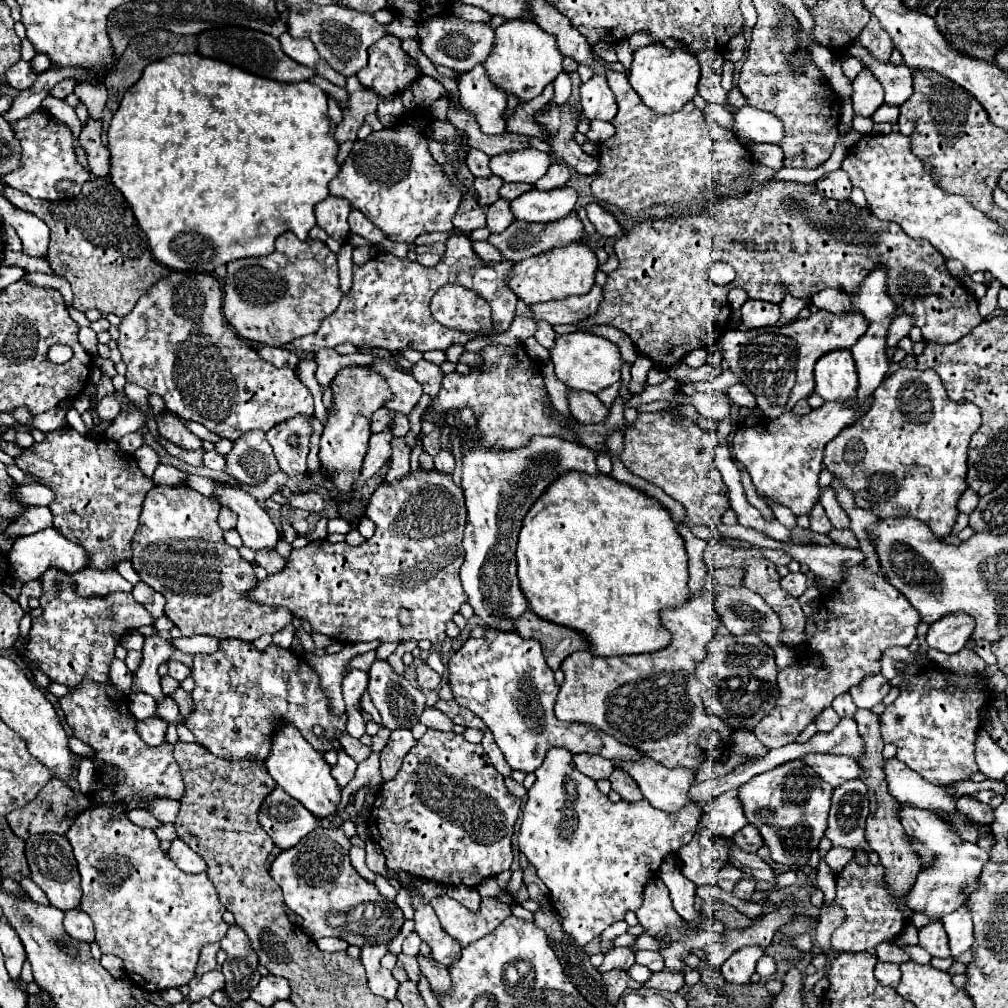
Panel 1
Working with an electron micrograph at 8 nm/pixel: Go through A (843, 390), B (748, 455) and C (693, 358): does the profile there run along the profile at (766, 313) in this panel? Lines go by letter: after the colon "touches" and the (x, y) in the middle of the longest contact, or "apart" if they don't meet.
A: apart
B: apart
C: apart

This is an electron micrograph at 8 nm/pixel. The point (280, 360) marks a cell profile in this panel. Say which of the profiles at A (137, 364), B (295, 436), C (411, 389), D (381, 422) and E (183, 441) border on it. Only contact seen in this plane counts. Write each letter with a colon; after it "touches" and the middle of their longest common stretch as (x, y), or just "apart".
A: touches (271, 362)
B: apart
C: apart
D: apart
E: apart

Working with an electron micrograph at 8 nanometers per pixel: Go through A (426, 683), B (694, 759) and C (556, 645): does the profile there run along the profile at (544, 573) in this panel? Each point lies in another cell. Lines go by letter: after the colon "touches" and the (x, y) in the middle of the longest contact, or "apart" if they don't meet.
A: apart
B: touches (647, 652)
C: touches (561, 625)

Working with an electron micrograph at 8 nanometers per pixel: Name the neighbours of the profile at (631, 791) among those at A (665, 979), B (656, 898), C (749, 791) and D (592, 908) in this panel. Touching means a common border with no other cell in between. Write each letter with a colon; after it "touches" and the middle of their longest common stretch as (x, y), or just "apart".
A: apart
B: apart
C: apart
D: touches (632, 801)

